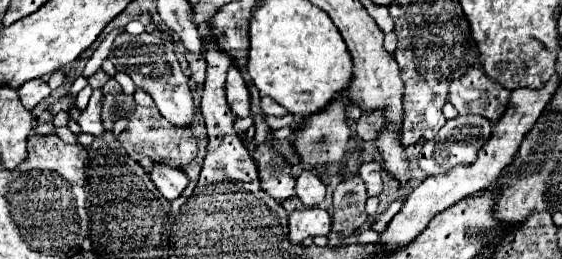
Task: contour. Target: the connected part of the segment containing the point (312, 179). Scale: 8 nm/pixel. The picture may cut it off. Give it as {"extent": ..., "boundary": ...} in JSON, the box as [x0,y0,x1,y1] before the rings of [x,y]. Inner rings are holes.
{"extent":[297,170,325,208],"boundary":[[[303,170],[297,176],[297,196],[307,206],[313,208],[325,200],[325,184],[319,180],[319,176],[313,170]]]}

